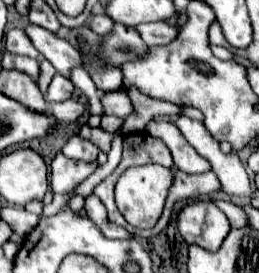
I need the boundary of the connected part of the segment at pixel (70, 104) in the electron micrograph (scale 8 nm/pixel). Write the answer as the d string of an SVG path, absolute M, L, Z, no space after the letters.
M67 99L59 105L51 105L51 113L55 117L59 117L59 121L63 123L71 123L71 121L77 121L83 113L85 113L87 105L85 103L75 103L73 99Z

